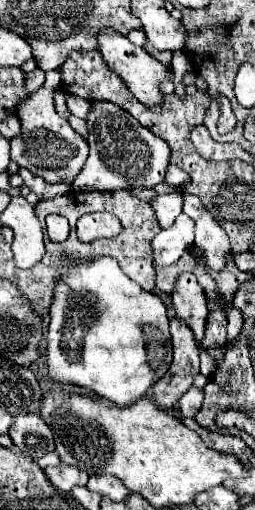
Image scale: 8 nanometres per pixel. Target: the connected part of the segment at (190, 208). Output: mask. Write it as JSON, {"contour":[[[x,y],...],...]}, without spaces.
{"contour":[[[183,196],[183,212],[195,222],[195,246],[201,248],[205,264],[213,270],[223,270],[223,264],[227,264],[227,256],[231,254],[229,238],[223,228],[203,208],[197,196]]]}

